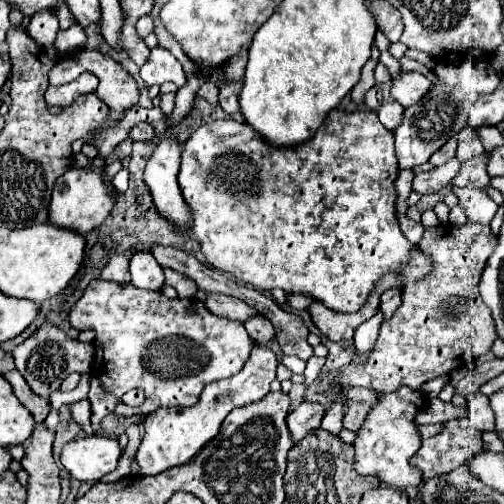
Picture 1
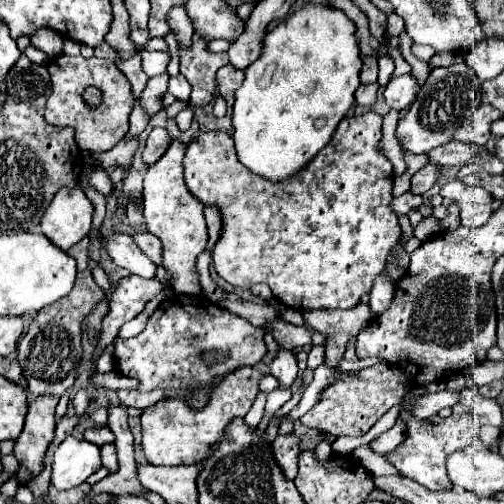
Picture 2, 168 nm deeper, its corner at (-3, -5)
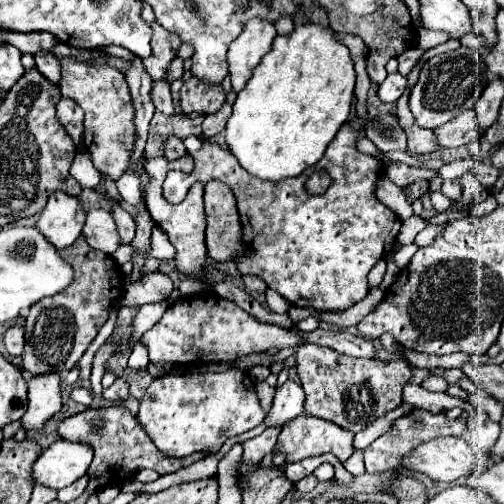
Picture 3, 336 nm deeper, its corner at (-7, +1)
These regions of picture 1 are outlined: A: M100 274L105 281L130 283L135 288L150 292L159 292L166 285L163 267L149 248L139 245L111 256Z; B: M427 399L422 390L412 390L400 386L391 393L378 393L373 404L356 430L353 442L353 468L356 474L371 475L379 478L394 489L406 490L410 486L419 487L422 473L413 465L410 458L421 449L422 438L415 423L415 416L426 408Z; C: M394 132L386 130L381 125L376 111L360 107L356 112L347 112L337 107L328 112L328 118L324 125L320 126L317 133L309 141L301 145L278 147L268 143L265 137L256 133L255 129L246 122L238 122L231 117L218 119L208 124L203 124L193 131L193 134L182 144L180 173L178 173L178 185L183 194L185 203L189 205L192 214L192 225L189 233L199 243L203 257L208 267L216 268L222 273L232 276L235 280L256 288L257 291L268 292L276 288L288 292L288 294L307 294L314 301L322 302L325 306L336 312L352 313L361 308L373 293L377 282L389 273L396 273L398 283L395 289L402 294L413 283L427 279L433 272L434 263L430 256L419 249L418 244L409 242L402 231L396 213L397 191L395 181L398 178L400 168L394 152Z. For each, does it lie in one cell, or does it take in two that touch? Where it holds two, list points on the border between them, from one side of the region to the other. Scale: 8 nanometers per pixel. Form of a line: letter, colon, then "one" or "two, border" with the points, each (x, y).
A: two, border (141, 249), (134, 252), (129, 258), (130, 282)
B: one
C: one

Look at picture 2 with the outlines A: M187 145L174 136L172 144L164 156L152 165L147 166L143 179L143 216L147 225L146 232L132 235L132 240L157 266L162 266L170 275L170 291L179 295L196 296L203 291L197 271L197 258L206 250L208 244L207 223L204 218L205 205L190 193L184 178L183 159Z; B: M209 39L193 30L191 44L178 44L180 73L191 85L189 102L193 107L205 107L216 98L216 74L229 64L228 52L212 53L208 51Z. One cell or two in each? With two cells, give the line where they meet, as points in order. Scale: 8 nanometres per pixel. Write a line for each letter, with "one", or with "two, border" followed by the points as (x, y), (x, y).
A: two, border (147, 230), (160, 241), (161, 264)
B: one

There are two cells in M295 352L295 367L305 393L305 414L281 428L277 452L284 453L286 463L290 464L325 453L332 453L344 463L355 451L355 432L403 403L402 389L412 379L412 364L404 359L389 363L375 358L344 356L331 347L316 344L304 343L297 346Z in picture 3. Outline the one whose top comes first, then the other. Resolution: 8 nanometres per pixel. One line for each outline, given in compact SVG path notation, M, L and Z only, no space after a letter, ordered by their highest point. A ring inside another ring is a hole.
M316 344L297 346L296 368L305 393L304 411L312 417L336 423L358 432L377 417L392 412L402 402L402 389L412 379L412 364L404 359L380 361L375 358L344 356L331 347Z
M303 414L291 421L288 421L282 428L280 436L277 440L277 452L286 455L286 463L294 463L301 461L302 458L309 458L310 456L321 456L325 453L332 453L337 457L338 461L344 463L348 461L352 453L355 451L354 447L355 432L347 431L322 418L312 417L311 415Z

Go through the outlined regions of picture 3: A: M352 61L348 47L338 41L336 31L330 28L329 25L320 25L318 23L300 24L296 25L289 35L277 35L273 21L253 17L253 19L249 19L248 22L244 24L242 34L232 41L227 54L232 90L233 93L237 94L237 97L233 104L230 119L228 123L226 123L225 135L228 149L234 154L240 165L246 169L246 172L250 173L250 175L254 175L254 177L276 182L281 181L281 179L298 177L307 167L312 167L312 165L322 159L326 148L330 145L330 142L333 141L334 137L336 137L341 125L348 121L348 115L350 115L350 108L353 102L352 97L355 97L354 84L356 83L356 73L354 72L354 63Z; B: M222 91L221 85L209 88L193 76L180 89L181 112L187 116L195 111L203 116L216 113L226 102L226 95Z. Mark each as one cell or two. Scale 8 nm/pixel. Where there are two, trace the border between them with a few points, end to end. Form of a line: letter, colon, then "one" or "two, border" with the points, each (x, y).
A: two, border (277, 36), (273, 39), (271, 49), (253, 67), (251, 75), (236, 93)
B: one

